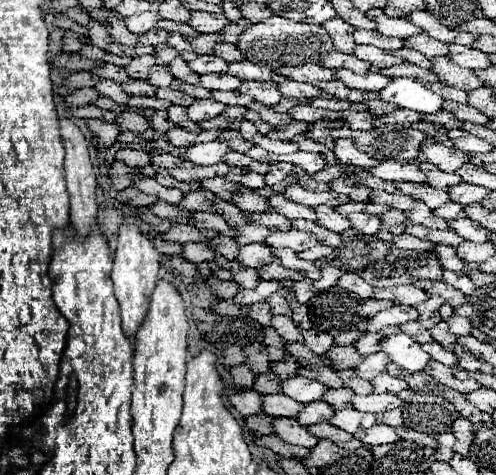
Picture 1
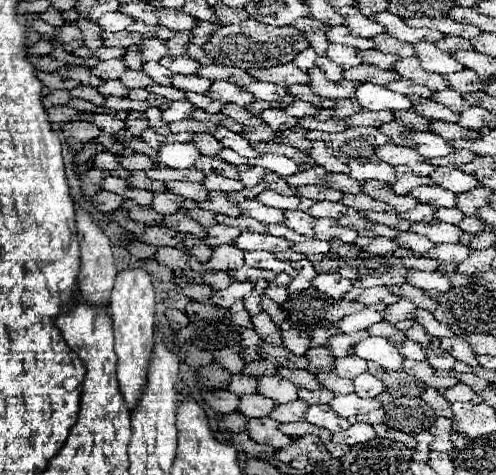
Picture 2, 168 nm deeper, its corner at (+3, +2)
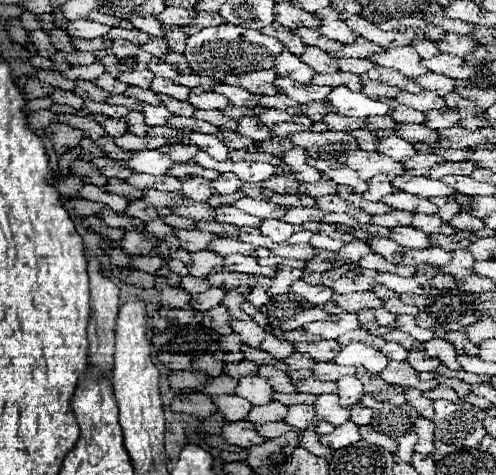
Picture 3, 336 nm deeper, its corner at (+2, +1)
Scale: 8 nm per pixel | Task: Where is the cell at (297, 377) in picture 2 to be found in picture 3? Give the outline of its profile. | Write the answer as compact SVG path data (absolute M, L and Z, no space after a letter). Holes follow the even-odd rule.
M260 365L260 371L258 371L262 377L268 379L268 383L272 383L272 387L276 387L280 393L296 393L294 389L294 381L288 377L288 373L284 371L278 371L276 367L272 365Z

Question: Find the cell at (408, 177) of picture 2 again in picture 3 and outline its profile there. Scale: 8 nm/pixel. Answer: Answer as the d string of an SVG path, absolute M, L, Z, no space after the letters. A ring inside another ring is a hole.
M378 175L370 181L370 187L368 191L364 193L364 197L368 197L370 201L380 201L382 197L390 195L394 191L394 185L390 183L390 179L386 175Z

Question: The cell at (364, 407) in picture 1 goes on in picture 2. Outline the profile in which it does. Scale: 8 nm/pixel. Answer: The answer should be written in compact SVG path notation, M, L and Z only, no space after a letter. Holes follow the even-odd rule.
M337 394L331 402L329 408L341 416L341 418L351 418L357 414L367 414L375 408L379 408L381 404L377 400L361 400L357 394Z

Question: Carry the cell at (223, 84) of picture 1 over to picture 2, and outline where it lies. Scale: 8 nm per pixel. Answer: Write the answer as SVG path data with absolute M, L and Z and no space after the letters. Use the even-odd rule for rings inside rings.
M175 74L171 76L171 86L183 92L197 92L197 94L205 94L211 86L211 80L207 78L199 78L199 76L181 76Z

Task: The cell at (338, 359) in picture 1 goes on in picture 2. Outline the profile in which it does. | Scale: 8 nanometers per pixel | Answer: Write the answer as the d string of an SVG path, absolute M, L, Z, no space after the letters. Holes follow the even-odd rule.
M319 346L319 348L309 348L305 352L305 358L307 358L307 370L313 372L313 374L319 374L319 372L329 372L333 370L333 356L329 354L329 350L325 346Z

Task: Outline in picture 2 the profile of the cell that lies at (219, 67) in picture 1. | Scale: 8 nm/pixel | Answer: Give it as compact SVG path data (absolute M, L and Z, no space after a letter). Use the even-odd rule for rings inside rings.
M165 56L165 58L159 60L159 64L169 68L173 74L195 74L197 68L199 68L199 64L191 58L187 58L187 56L177 56L177 58Z

